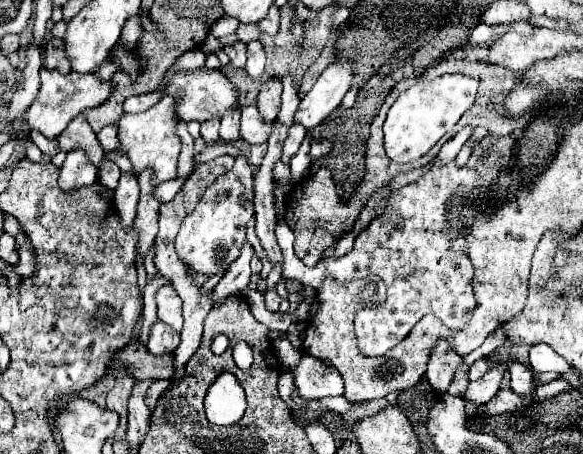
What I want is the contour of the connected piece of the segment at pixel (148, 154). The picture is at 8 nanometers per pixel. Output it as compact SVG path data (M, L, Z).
M163 96L149 110L145 110L141 114L123 114L119 120L121 148L127 150L127 156L133 162L135 174L141 172L143 168L151 166L155 170L155 178L153 178L155 186L177 176L177 156L181 150L181 140L175 134L175 126L179 122L179 118L173 108L175 108L175 100L171 96Z

